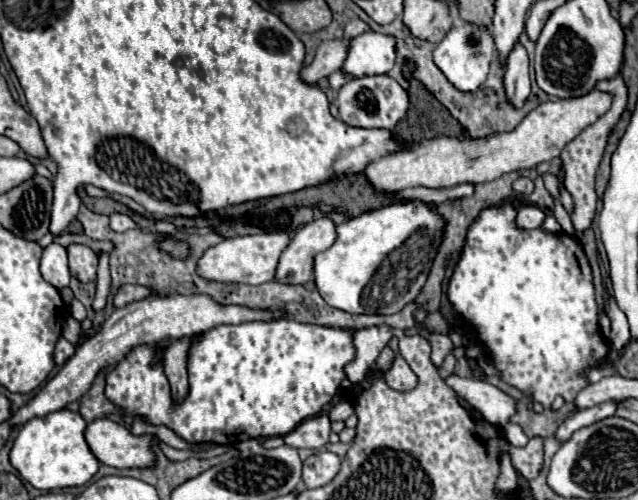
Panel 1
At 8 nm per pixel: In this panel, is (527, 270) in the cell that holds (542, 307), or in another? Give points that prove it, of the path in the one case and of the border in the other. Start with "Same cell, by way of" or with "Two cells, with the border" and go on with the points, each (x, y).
Same cell, by way of (533, 287)

